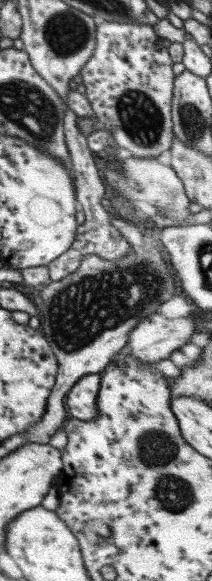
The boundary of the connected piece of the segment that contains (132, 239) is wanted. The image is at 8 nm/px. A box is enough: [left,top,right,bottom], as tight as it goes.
[24,217,178,444]

